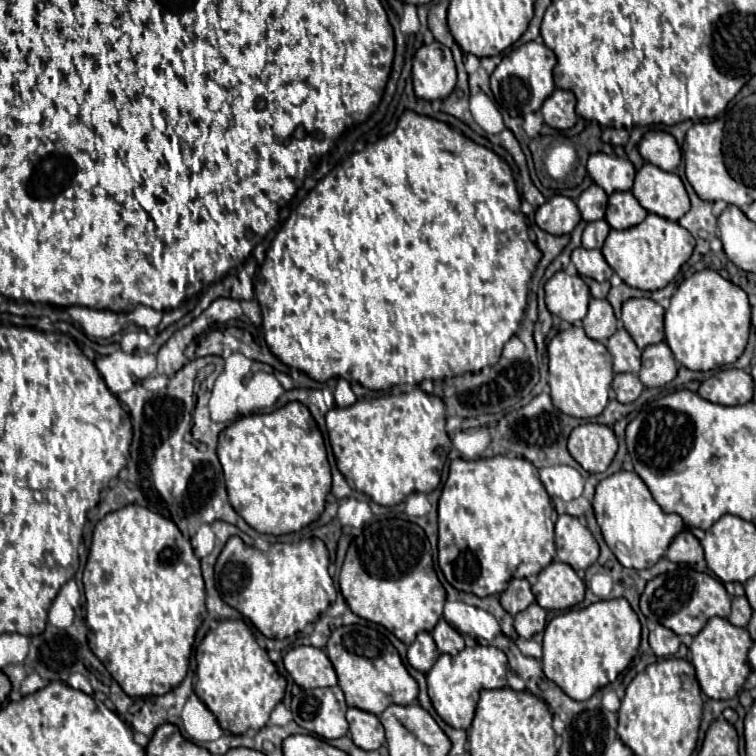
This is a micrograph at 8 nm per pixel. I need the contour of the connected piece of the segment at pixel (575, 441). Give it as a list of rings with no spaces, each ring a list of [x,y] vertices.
[[[585,423],[569,435],[571,457],[589,473],[603,473],[617,453],[615,433],[597,423]]]

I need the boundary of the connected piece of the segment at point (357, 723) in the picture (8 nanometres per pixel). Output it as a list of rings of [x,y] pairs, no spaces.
[[[351,707],[347,711],[351,741],[365,751],[375,751],[385,743],[385,729],[381,727],[377,715]]]

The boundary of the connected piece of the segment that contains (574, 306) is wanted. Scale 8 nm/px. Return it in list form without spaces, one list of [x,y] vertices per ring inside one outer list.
[[[557,271],[545,283],[547,309],[567,323],[577,323],[587,315],[589,299],[589,287],[579,275],[567,275],[565,271]]]

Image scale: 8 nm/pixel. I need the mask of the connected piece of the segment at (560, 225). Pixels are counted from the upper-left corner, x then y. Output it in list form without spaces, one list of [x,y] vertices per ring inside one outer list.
[[[555,195],[535,213],[537,225],[551,235],[569,235],[581,221],[577,205],[563,195]]]

